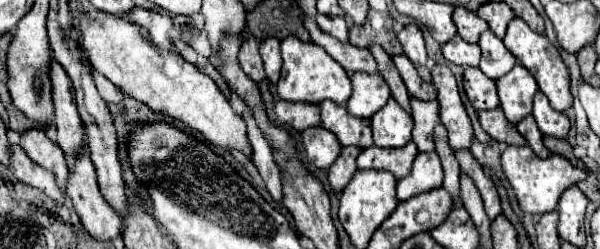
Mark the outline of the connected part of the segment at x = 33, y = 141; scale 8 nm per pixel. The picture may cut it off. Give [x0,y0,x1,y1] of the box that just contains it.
[19,128,69,190]

